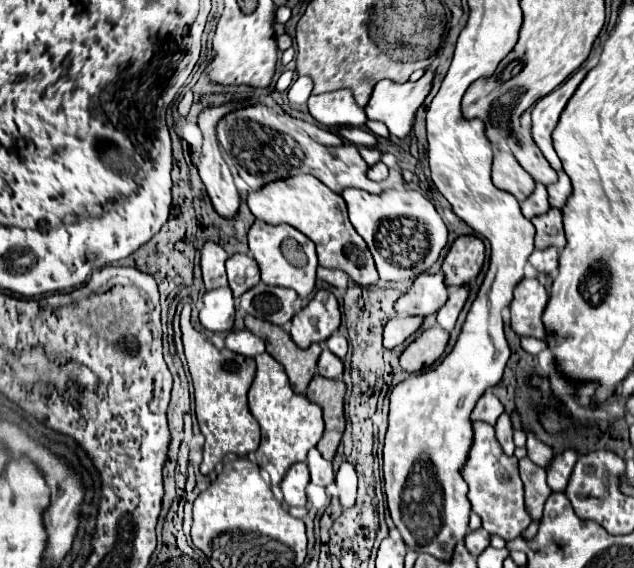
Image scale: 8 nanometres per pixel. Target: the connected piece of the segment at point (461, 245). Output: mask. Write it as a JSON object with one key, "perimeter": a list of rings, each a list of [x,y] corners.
{"perimeter":[[[459,236],[443,260],[449,286],[463,286],[477,278],[485,260],[485,244],[479,236]]]}

